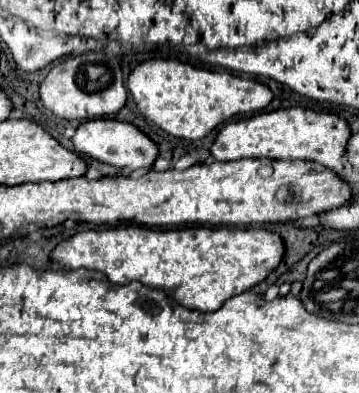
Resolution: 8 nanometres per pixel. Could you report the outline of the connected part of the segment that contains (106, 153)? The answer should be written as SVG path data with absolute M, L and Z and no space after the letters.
M100 118L100 120L90 120L80 124L72 142L76 152L116 168L132 168L132 170L150 168L158 158L158 146L144 132L140 132L134 124L118 122L110 118Z

